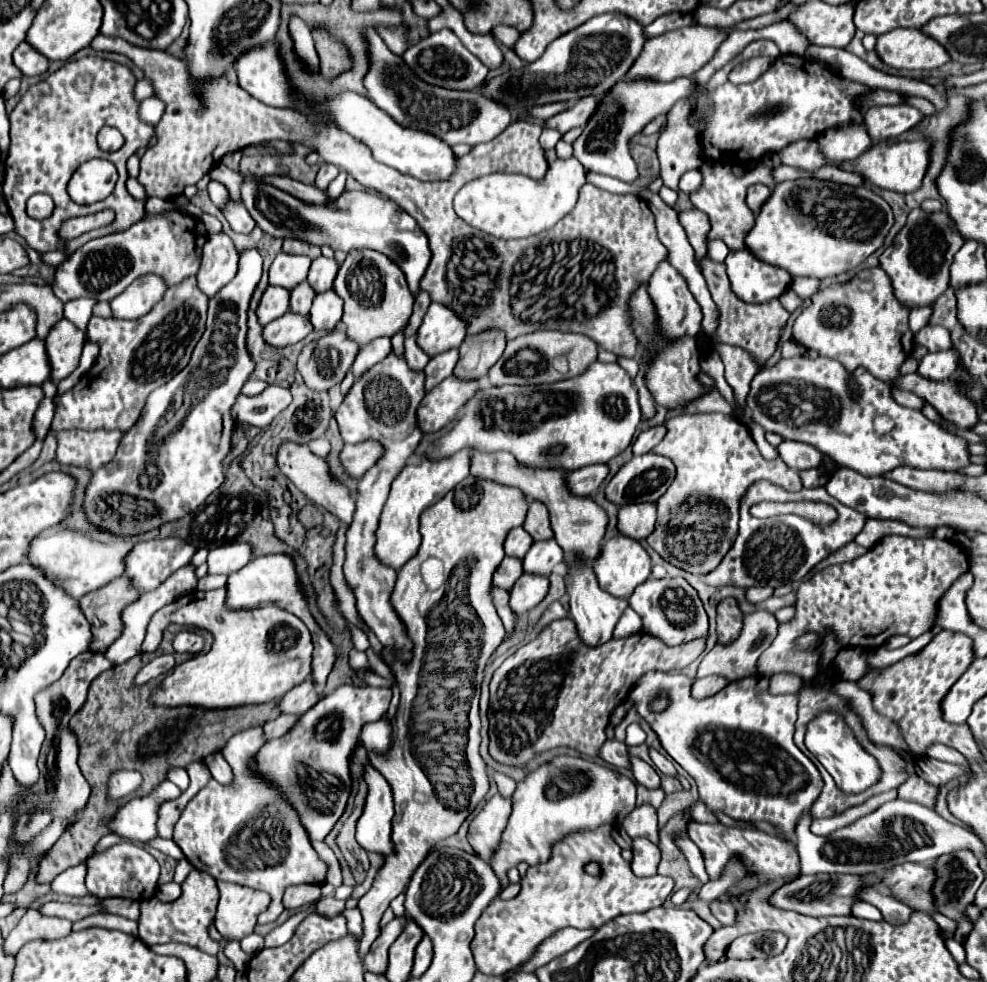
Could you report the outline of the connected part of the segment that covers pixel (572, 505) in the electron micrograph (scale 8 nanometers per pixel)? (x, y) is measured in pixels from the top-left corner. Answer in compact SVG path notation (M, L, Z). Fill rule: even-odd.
M474 451L472 455L472 467L470 473L474 477L486 477L494 479L502 485L512 485L520 487L528 499L538 499L542 501L550 515L552 515L552 531L556 543L564 551L564 561L568 559L580 559L580 561L594 561L598 559L602 551L602 539L606 533L608 525L608 515L606 511L592 499L592 497L578 497L566 489L566 469L544 469L544 467L528 467L508 451L496 451L496 453L480 453Z

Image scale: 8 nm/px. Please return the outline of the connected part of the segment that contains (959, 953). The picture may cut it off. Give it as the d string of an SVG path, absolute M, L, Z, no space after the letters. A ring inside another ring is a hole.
M948 939L948 941L946 941L946 947L948 947L950 955L952 955L958 963L966 963L966 957L964 957L964 947L962 947L958 941Z

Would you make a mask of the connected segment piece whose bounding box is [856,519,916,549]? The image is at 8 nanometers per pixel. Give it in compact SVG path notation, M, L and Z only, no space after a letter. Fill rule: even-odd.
M868 519L862 533L856 537L856 543L872 549L878 541L882 541L888 535L908 535L914 537L914 529L910 529L908 525L902 525L898 521L878 521L878 519Z

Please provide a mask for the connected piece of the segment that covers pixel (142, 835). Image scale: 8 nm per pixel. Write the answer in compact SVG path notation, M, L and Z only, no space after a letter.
M162 781L146 797L136 797L132 801L128 801L126 805L122 805L114 813L110 823L106 823L106 827L114 835L120 835L120 837L130 839L134 843L148 845L152 839L158 837L156 819L158 819L160 805L164 801L176 799L180 793L182 791L174 783Z

